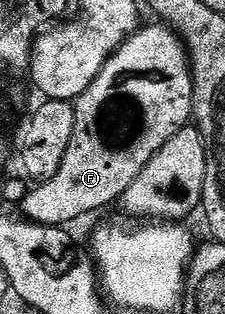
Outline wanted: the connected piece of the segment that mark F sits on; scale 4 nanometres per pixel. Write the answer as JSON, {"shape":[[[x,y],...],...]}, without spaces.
{"shape":[[[155,24],[156,26],[145,25],[136,31],[131,38],[127,38],[120,47],[117,48],[108,58],[108,63],[102,68],[102,72],[98,72],[98,76],[90,84],[90,88],[86,88],[86,92],[82,92],[82,96],[75,99],[74,105],[76,115],[74,116],[74,136],[70,136],[70,148],[66,148],[66,156],[62,160],[62,168],[58,168],[58,176],[54,176],[48,182],[41,182],[24,198],[24,214],[23,217],[29,222],[36,222],[40,226],[59,226],[67,227],[67,222],[76,222],[79,218],[84,218],[87,214],[92,214],[95,210],[100,210],[103,206],[119,203],[121,196],[126,192],[126,188],[130,188],[130,184],[134,184],[134,180],[138,180],[138,172],[142,172],[142,168],[146,168],[146,164],[150,164],[152,157],[166,144],[166,140],[170,140],[170,136],[178,136],[178,132],[183,126],[189,125],[193,121],[192,117],[192,68],[188,65],[188,51],[185,50],[183,42],[169,27],[163,24]]]}

